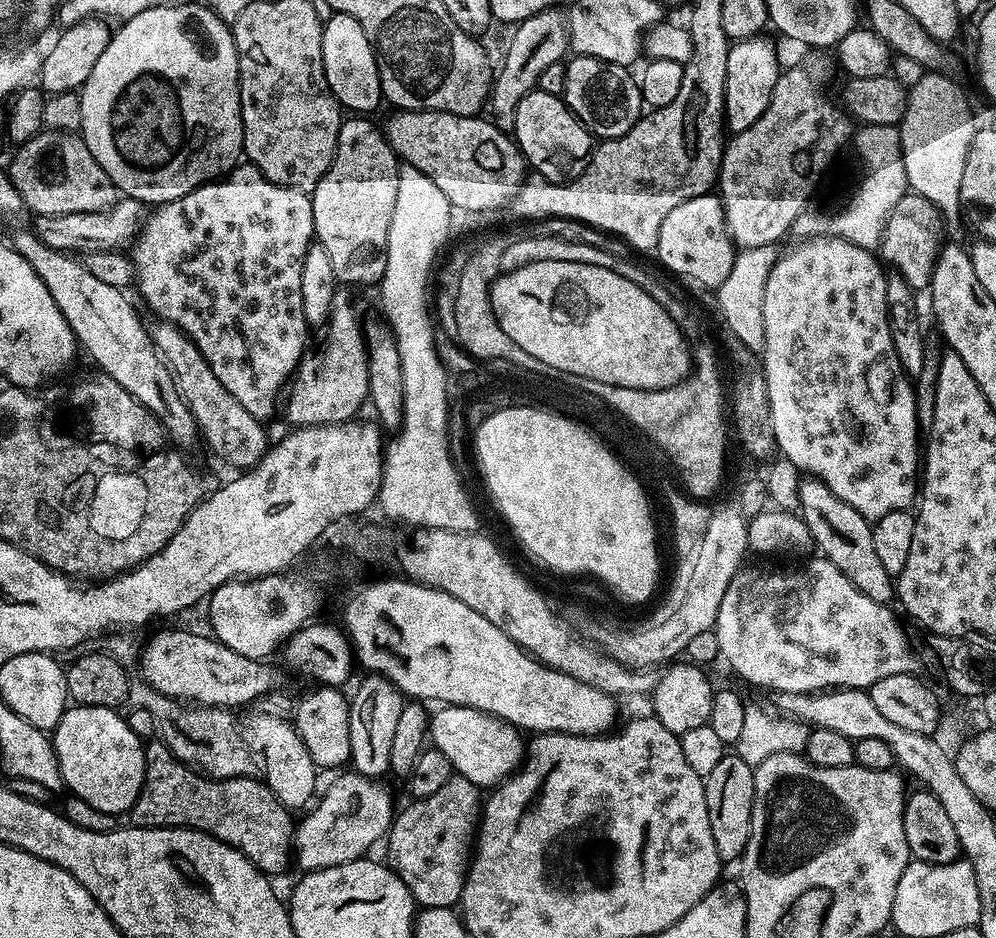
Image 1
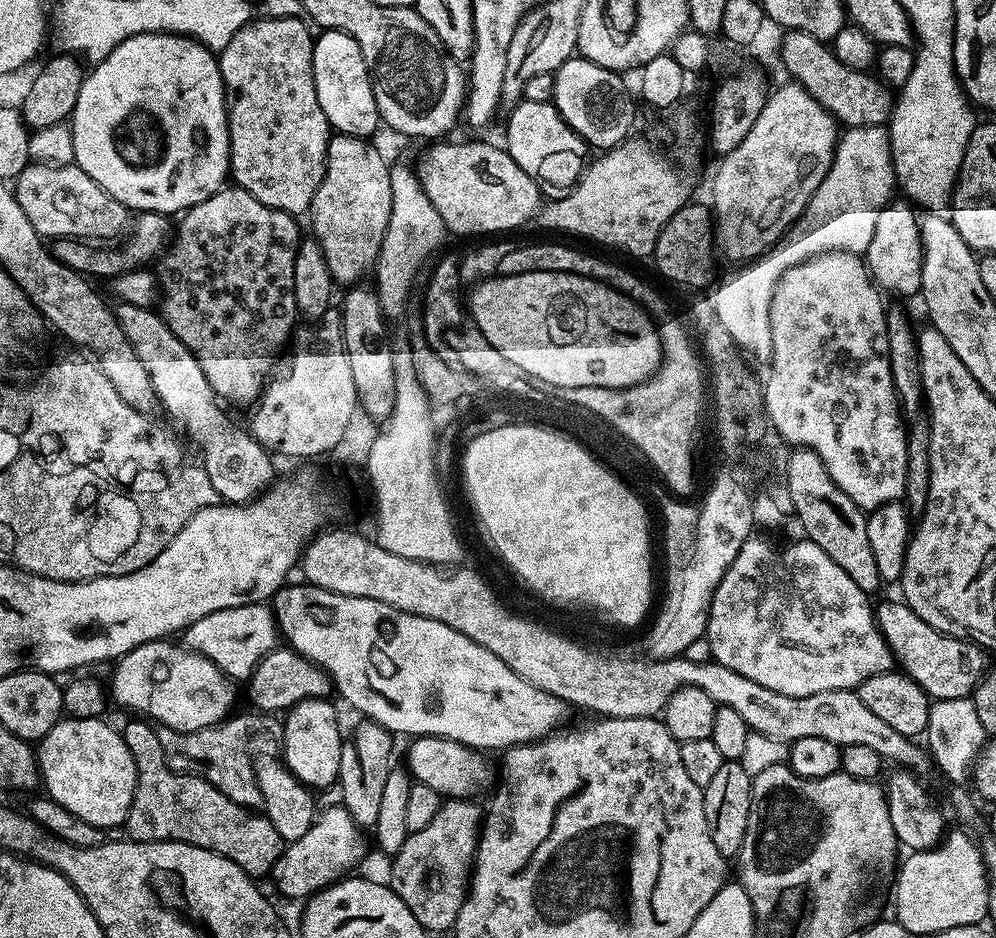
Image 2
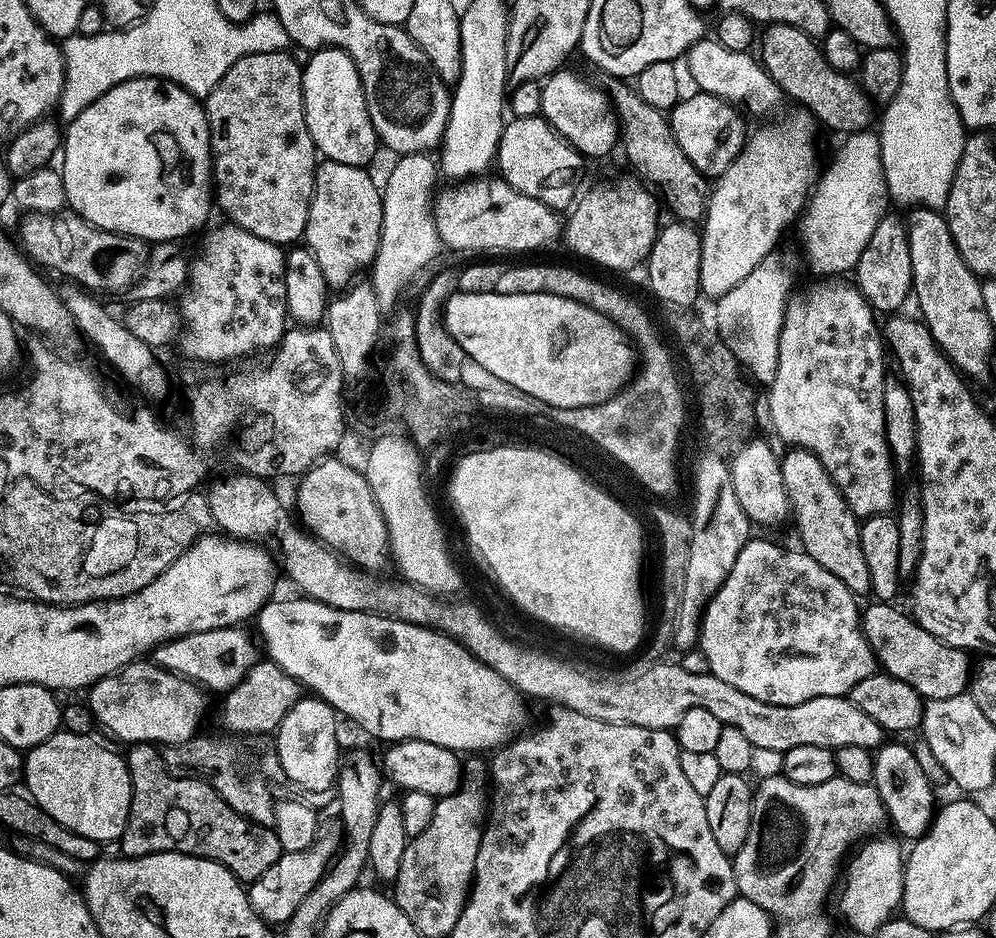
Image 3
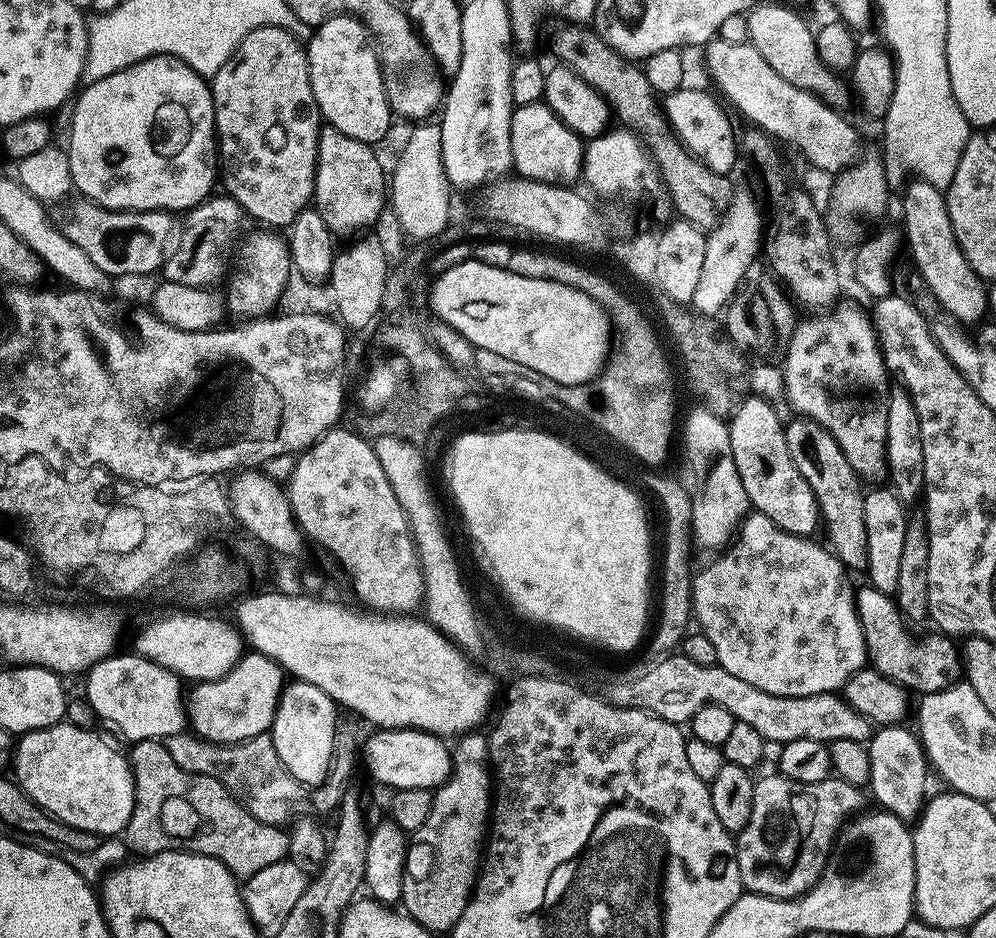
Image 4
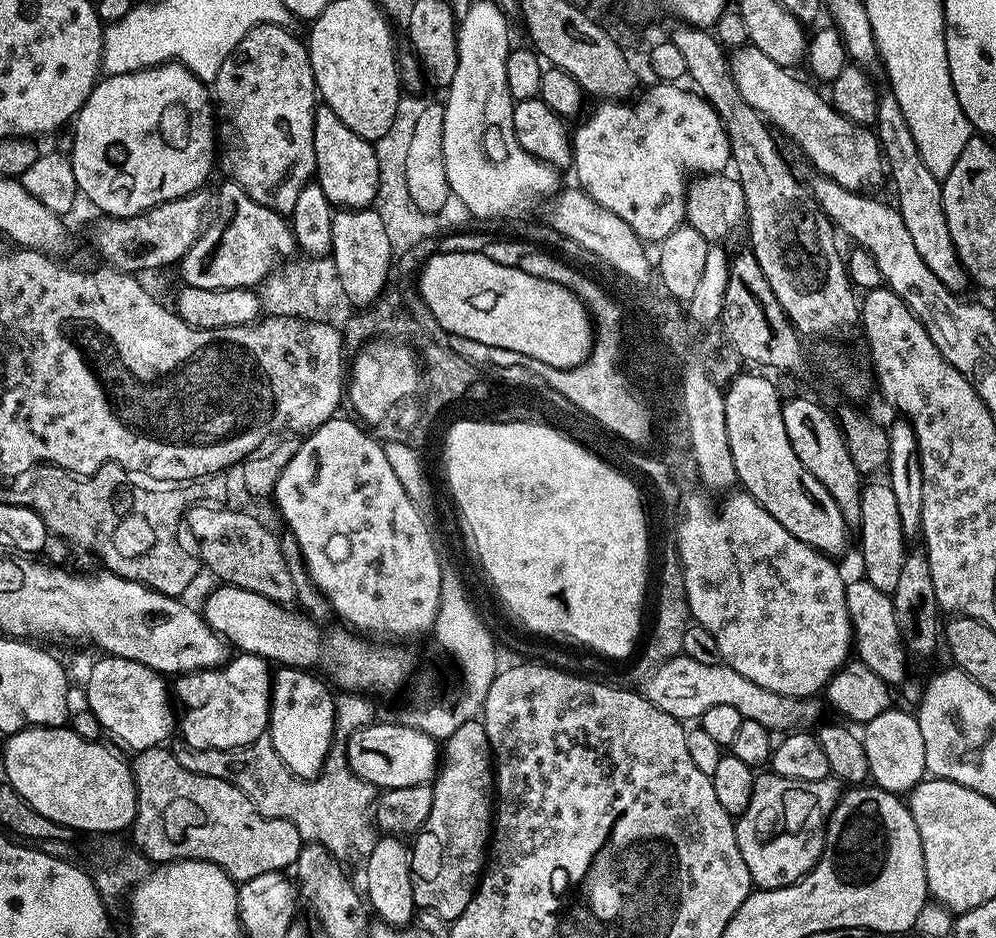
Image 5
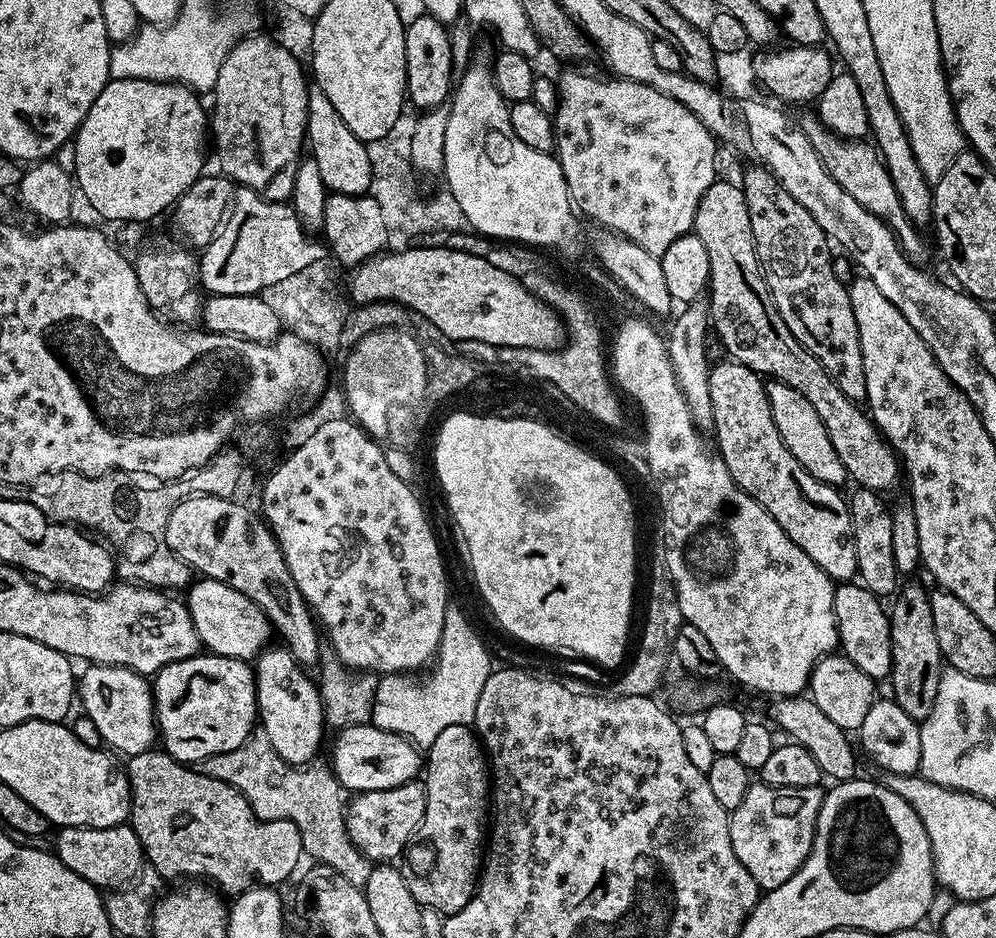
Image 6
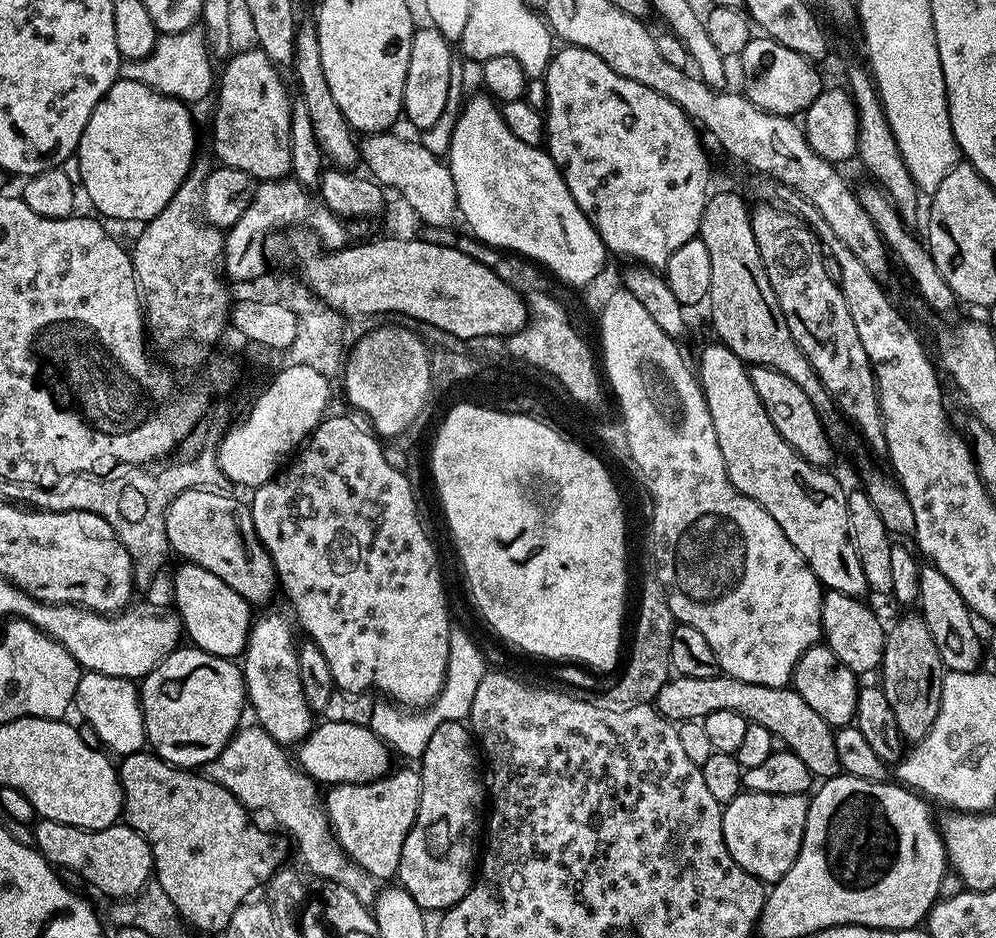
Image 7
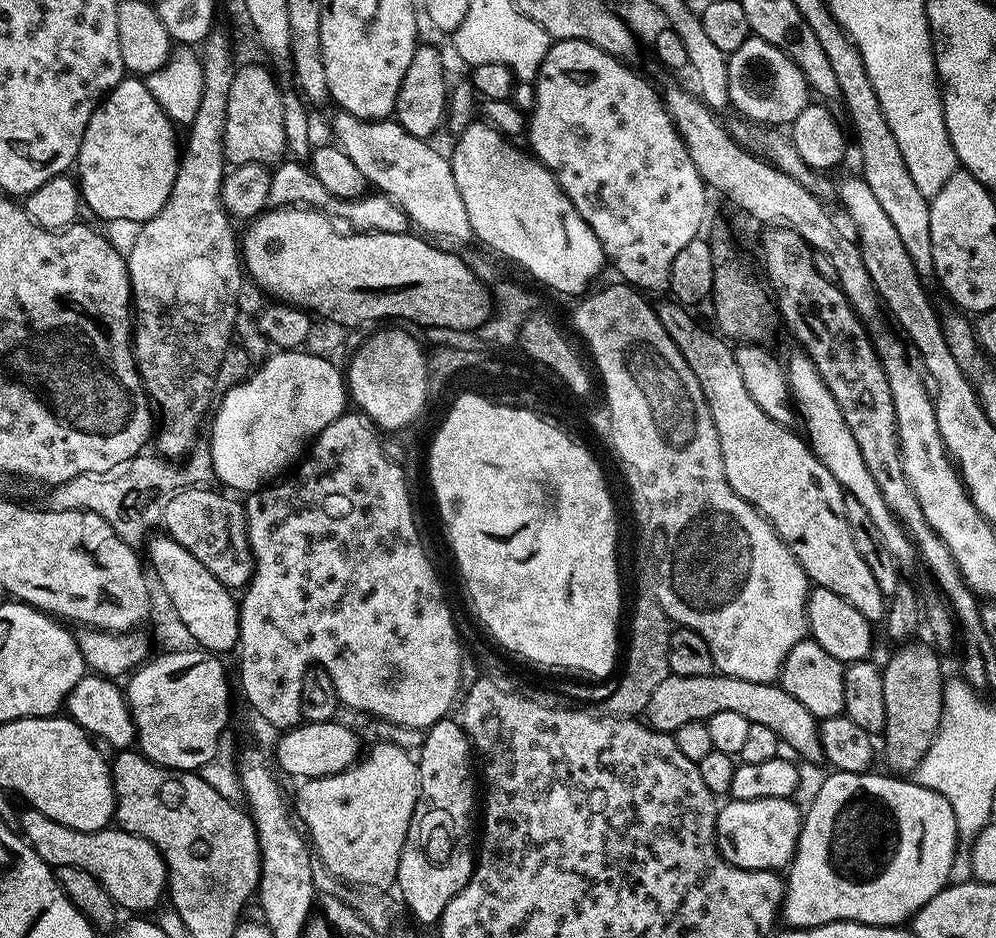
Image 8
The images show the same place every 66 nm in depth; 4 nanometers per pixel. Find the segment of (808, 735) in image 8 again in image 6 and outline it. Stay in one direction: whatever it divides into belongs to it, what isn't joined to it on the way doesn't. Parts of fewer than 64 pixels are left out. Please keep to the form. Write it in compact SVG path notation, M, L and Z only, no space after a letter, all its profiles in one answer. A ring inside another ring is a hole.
M801 694L798 696L782 696L782 697L773 699L771 701L771 704L772 704L772 720L773 720L773 721L771 720L771 723L773 725L775 725L775 727L777 729L779 729L778 727L780 727L781 730L784 731L786 735L788 735L785 737L787 737L787 739L789 741L791 741L791 743L800 744L806 750L810 750L810 758L814 758L814 762L818 762L818 766L820 767L821 773L823 773L823 775L825 777L827 777L827 779L829 776L829 778L830 778L829 781L839 782L842 780L850 780L850 779L853 779L853 777L855 777L857 775L857 772L856 772L856 752L857 752L857 749L854 747L854 744L853 744L854 749L852 749L852 744L850 741L848 741L848 740L851 740L849 733L843 732L842 729L840 729L840 727L838 727L838 725L835 724L835 722L831 720L831 718L826 718L826 714L822 714L822 710L818 710L818 706L816 705L816 703L814 703L813 700L811 700L807 695Z

